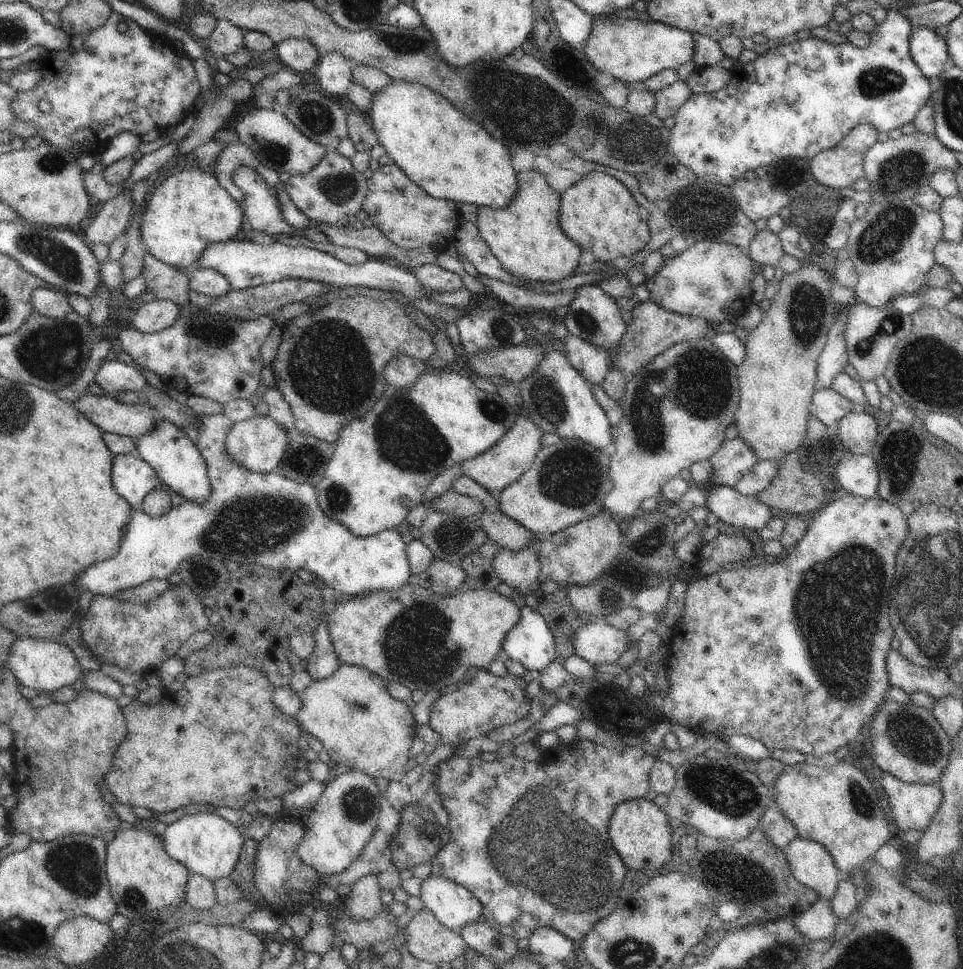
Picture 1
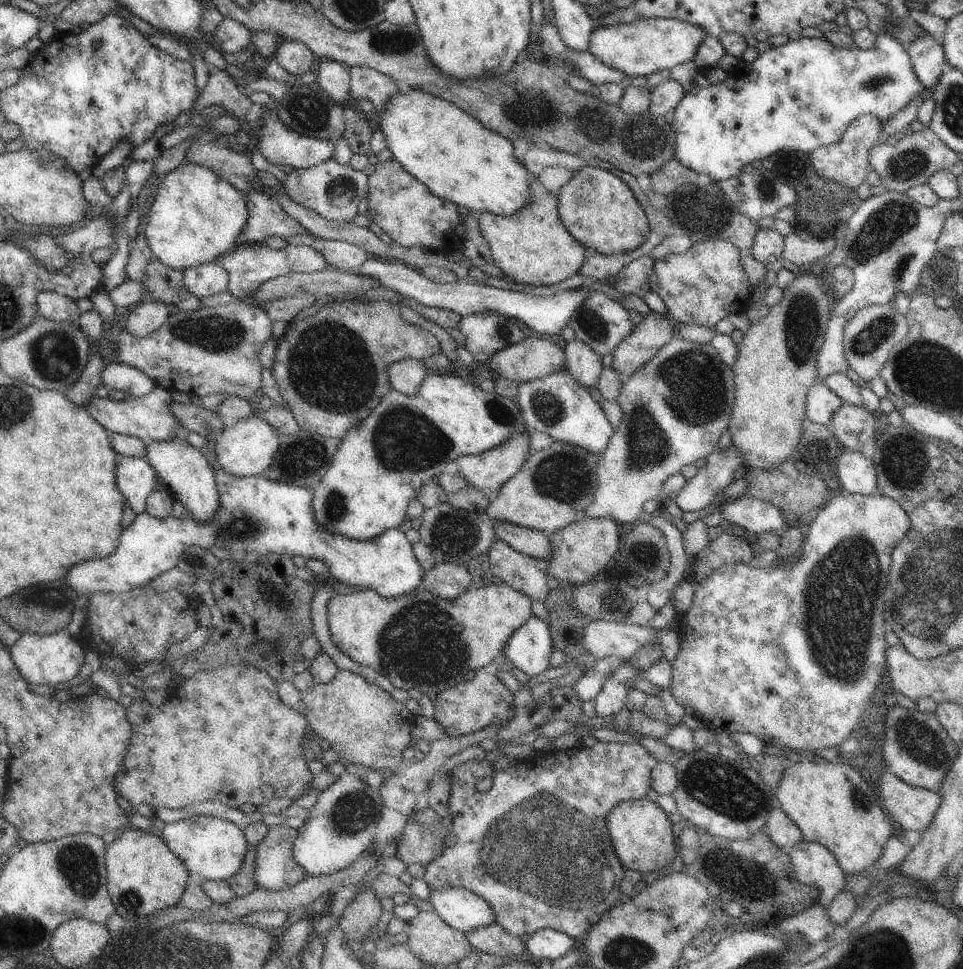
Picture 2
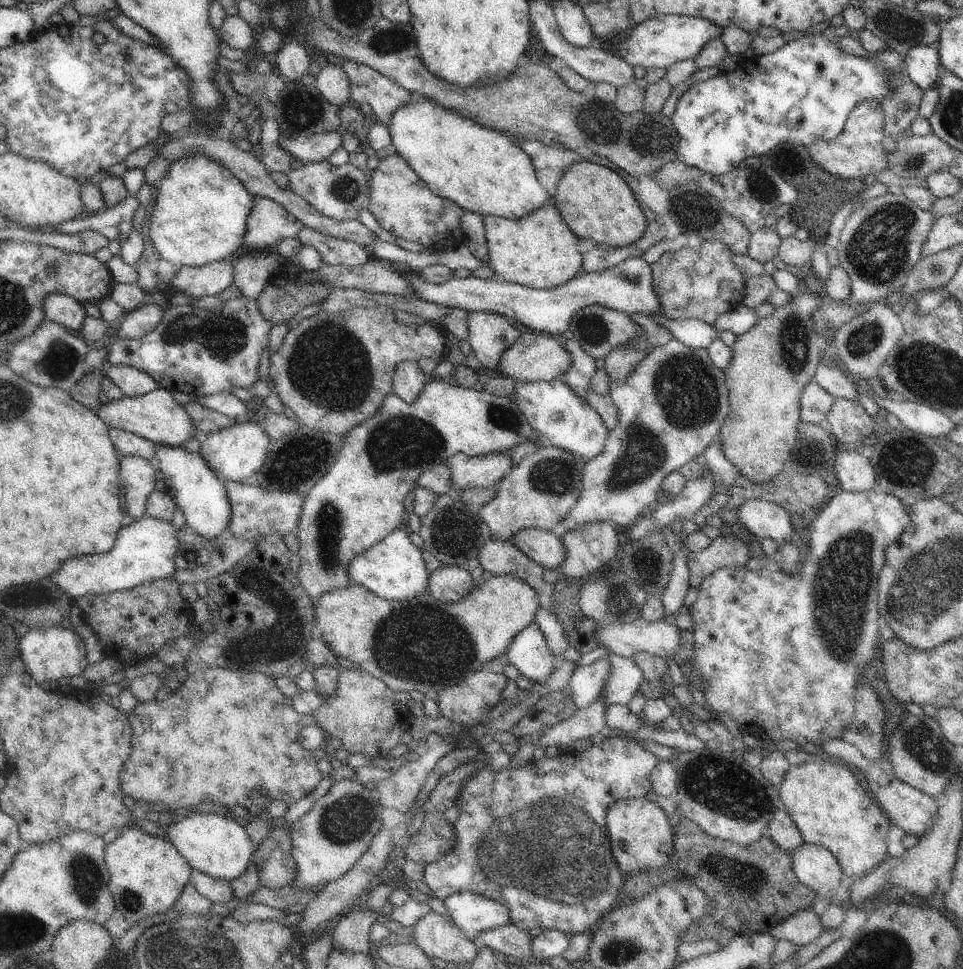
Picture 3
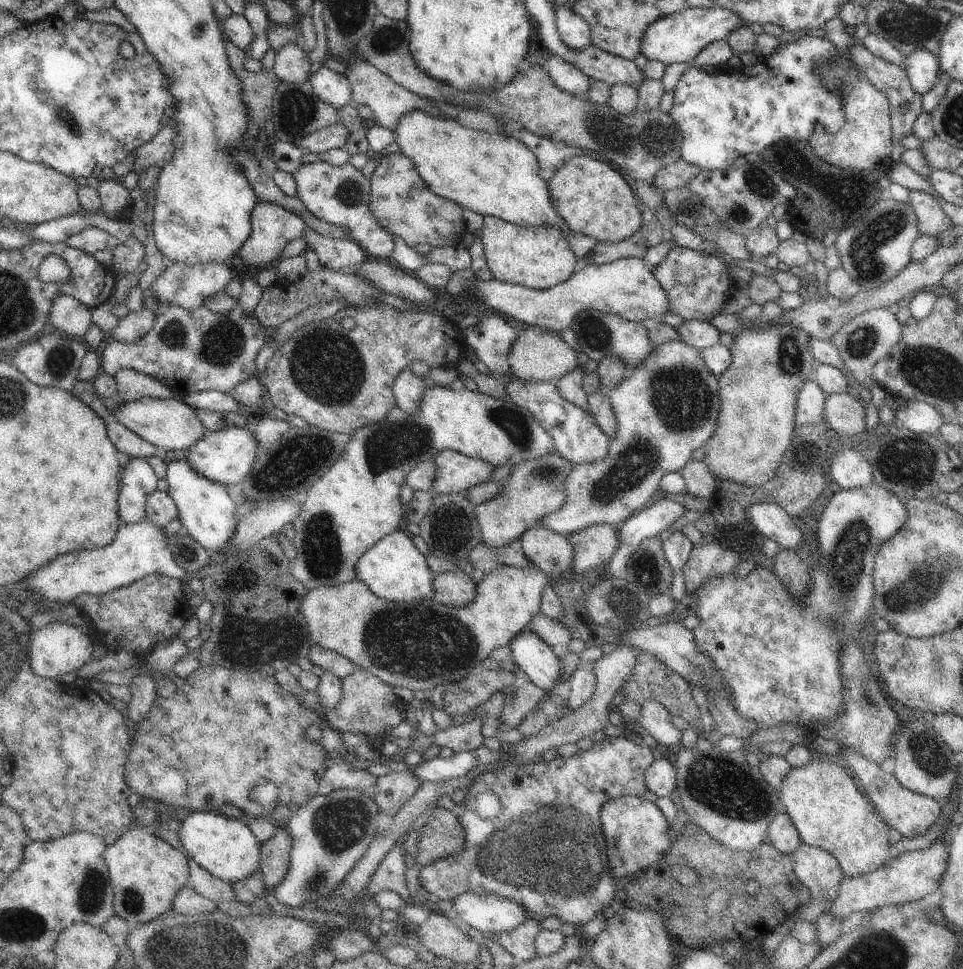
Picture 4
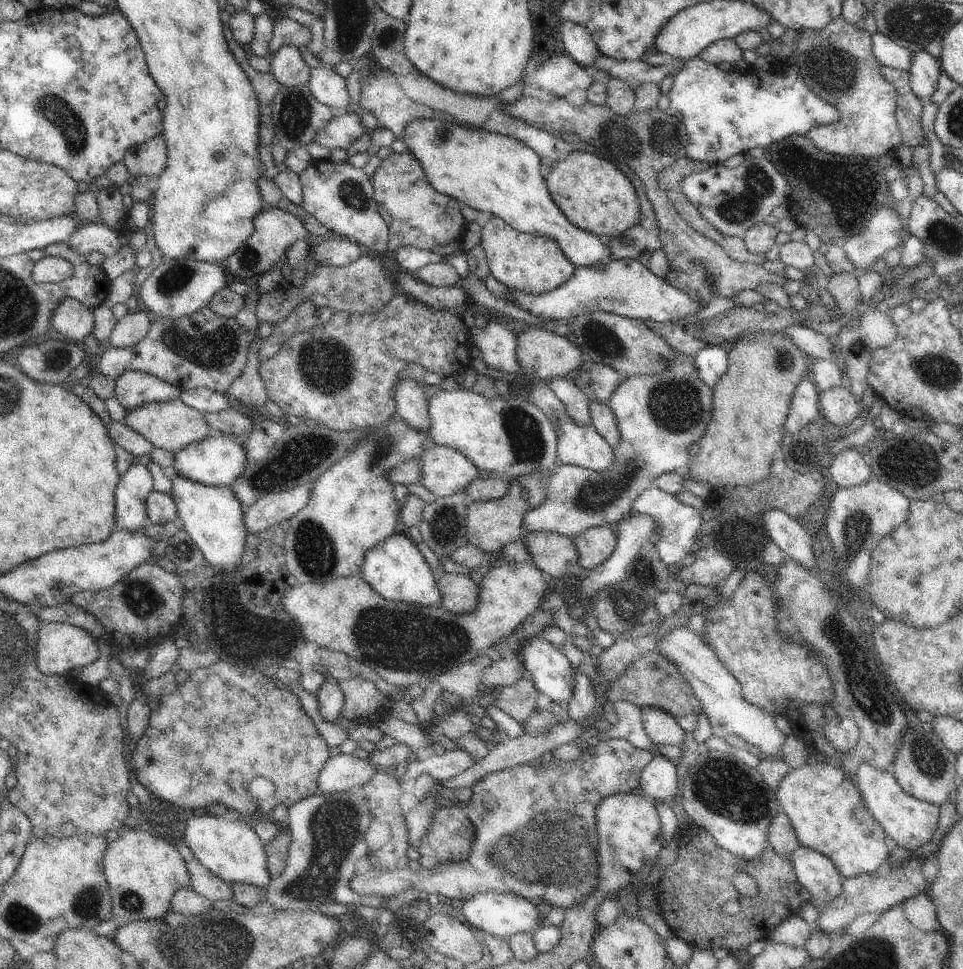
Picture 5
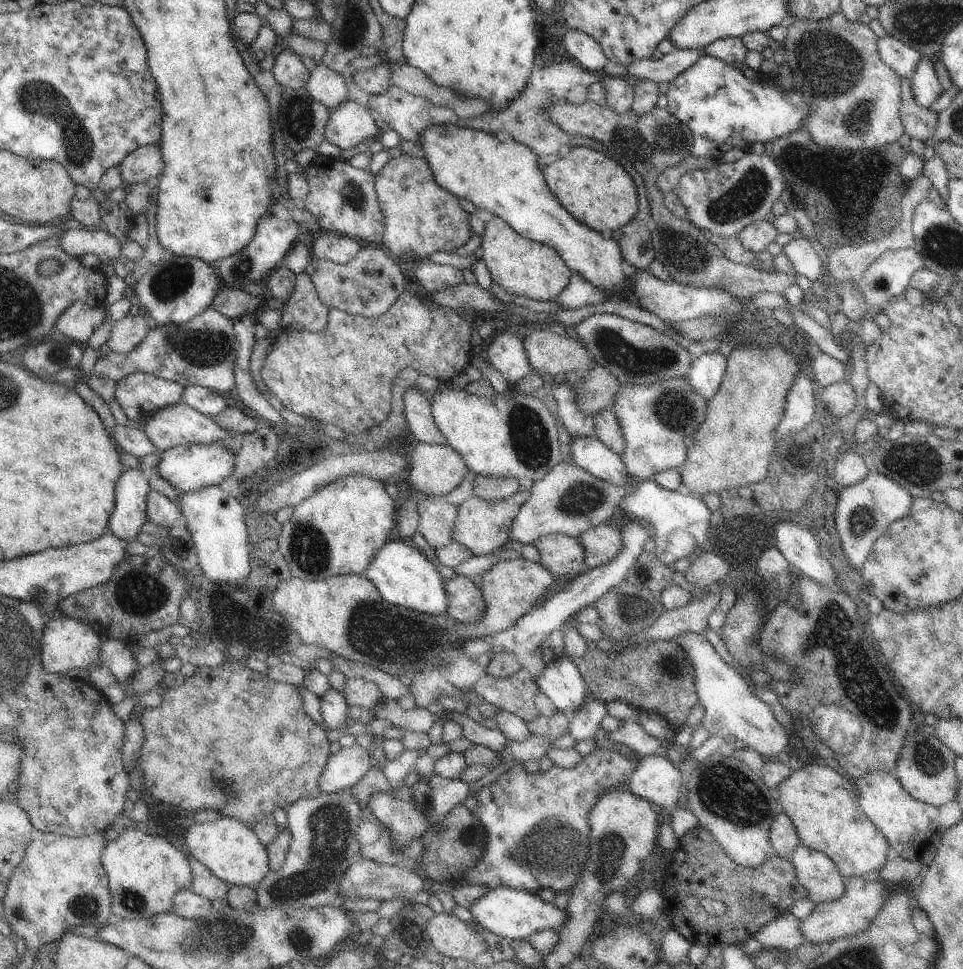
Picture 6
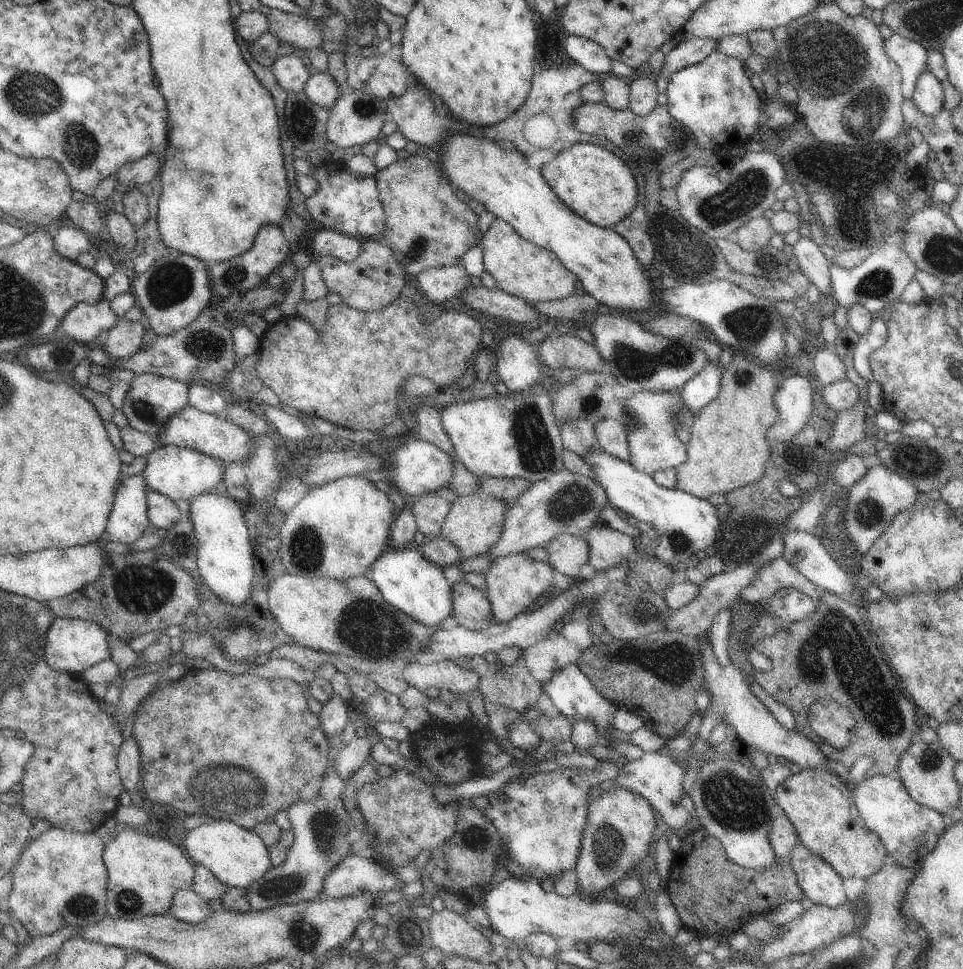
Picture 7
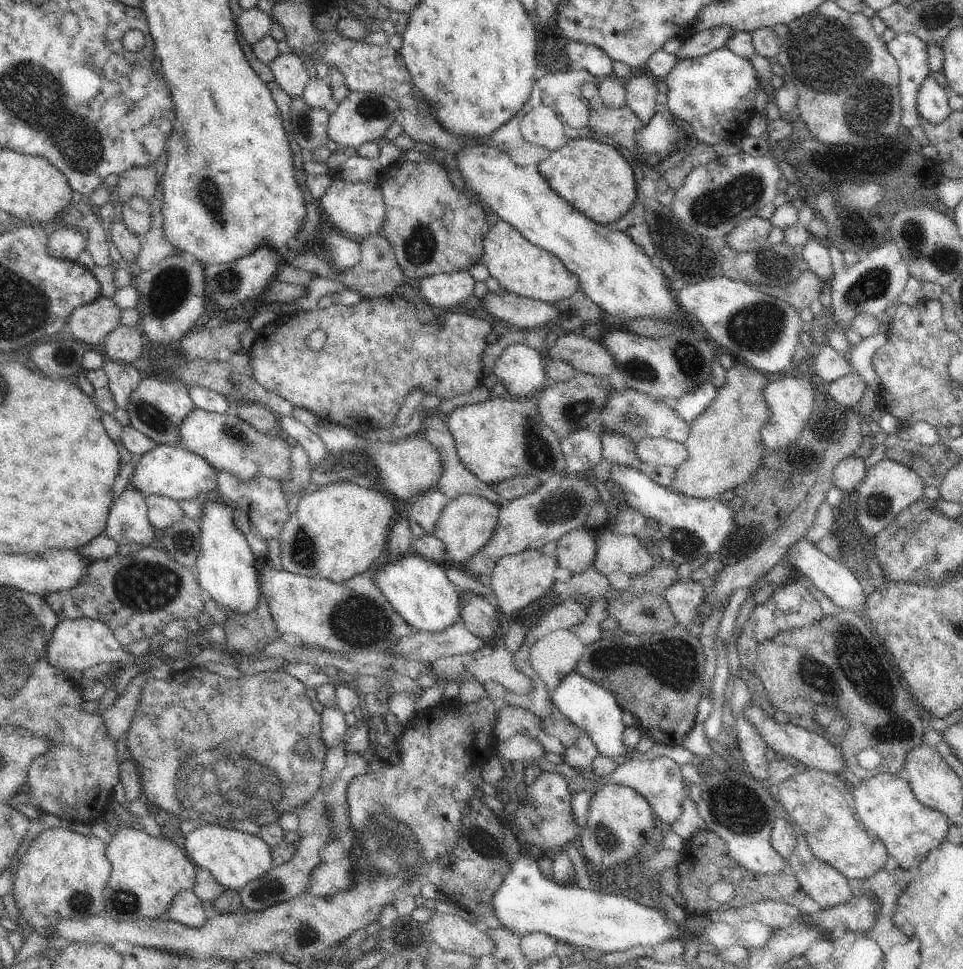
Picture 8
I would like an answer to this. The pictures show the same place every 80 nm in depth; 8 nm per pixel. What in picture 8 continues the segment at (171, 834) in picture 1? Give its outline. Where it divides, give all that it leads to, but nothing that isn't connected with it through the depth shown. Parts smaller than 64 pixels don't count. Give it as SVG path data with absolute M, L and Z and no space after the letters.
M205 824L186 836L184 846L184 851L197 868L209 870L228 889L240 891L249 882L262 878L274 867L270 846L259 835L240 829Z

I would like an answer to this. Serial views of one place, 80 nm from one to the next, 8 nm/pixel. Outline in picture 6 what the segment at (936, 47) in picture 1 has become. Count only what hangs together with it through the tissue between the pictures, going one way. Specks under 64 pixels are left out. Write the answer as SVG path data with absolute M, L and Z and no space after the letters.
M922 57L909 80L916 104L929 110L929 106L942 94L940 83L934 68L935 59Z

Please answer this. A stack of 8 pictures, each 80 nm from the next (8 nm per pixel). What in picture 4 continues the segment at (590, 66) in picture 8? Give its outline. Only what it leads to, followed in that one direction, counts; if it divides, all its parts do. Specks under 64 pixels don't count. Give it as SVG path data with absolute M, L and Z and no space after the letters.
M560 5L557 15L557 31L561 39L574 51L586 50L593 44L589 24L573 11L570 5Z

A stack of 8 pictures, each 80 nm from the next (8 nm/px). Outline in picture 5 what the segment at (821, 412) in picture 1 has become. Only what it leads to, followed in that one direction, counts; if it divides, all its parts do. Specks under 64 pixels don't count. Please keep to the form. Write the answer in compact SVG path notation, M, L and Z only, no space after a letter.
M810 376L804 377L796 387L790 403L790 414L785 424L788 433L800 432L801 428L817 422L821 416L821 393Z

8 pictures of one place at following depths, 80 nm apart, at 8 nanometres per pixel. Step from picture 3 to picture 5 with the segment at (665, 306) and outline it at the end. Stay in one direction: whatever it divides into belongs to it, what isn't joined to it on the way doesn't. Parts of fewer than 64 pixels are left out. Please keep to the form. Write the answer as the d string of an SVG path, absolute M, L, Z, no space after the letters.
M693 258L688 266L681 269L675 269L669 264L665 281L670 286L685 292L692 300L701 301L704 307L716 294L717 278L711 275L706 265L697 258Z

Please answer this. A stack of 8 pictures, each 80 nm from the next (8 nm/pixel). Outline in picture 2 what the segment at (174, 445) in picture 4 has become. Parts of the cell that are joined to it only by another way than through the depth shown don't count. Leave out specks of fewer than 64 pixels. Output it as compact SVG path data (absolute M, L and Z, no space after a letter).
M162 387L156 388L143 397L129 398L124 401L115 401L107 398L95 398L87 404L88 414L96 419L108 432L128 435L143 441L161 441L169 439L176 434L176 430L183 431L179 421L171 413L170 392Z

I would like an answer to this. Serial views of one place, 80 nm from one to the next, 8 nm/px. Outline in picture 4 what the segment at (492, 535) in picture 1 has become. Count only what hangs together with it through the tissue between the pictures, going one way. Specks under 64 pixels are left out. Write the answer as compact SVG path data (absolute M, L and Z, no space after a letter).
M536 526L528 529L519 538L518 547L547 575L558 576L572 568L574 549L567 537L552 532L548 527Z

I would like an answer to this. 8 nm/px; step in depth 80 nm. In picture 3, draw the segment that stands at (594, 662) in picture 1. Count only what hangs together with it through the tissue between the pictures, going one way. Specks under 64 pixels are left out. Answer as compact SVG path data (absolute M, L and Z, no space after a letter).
M640 620L629 623L612 623L602 625L594 631L595 639L609 654L614 652L619 657L633 658L635 654L646 651L650 654L664 657L665 660L669 656L674 656L680 646L680 629L676 627L674 621L664 622L664 620L656 621L655 623L646 623Z

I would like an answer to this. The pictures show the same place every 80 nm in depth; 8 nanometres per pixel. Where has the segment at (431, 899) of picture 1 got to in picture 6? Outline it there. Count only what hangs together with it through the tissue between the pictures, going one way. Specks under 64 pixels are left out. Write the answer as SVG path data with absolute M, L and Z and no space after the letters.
M498 886L476 899L470 906L473 922L478 923L490 932L507 938L509 941L526 940L535 932L552 929L560 932L567 923L567 911L554 908L553 904L545 904L534 893Z

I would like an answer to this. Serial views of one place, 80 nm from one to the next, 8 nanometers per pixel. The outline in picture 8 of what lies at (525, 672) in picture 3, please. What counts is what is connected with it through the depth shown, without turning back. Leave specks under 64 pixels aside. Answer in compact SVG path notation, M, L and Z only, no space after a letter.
M572 669L558 683L551 696L553 704L559 708L560 712L575 725L578 725L582 731L585 730L602 756L607 756L618 764L630 760L624 757L626 751L633 750L627 748L623 742L622 733L625 729L622 720L623 710L610 691L581 675L576 669Z

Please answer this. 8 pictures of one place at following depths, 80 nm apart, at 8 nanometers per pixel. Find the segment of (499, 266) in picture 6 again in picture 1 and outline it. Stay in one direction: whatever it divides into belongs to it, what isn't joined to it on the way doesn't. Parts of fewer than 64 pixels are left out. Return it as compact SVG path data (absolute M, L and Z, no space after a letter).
M537 170L517 174L518 188L515 197L504 208L481 206L476 224L492 254L504 269L514 274L515 280L560 282L574 274L583 250L564 233L559 221L561 193L554 190L546 175Z

